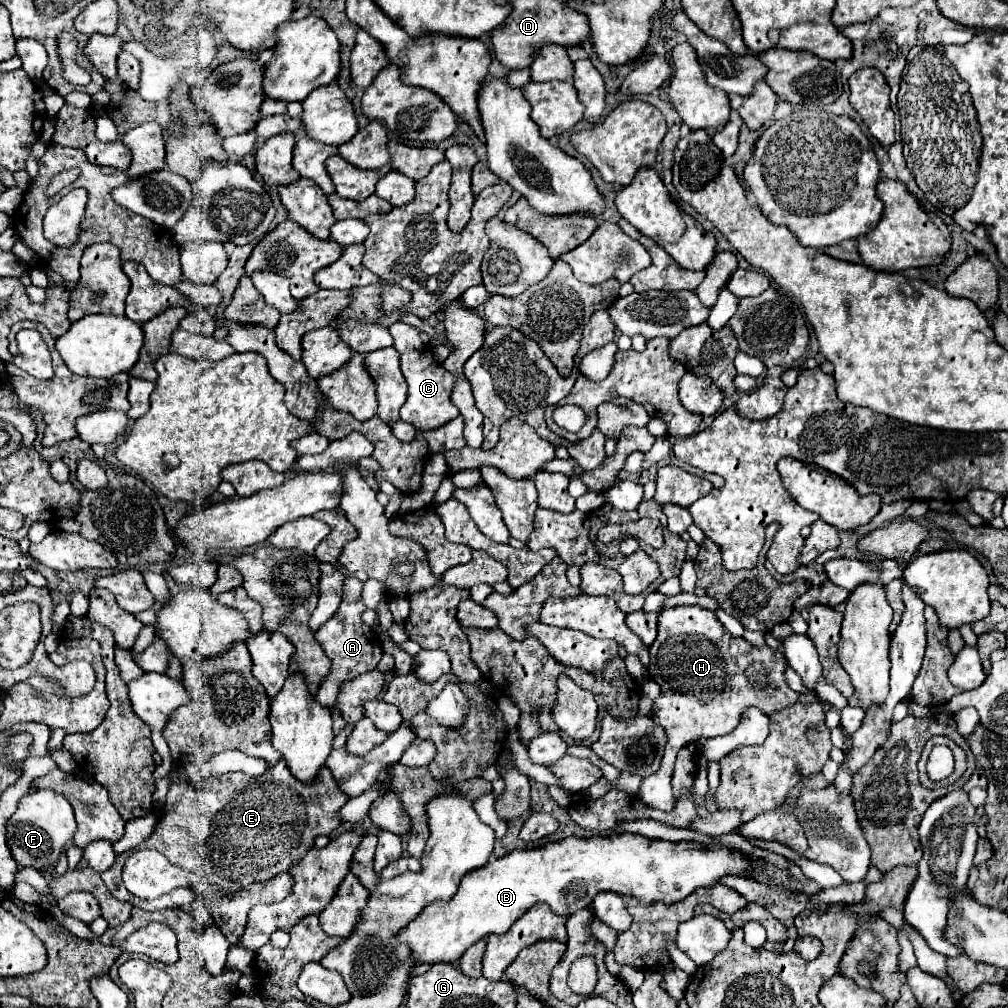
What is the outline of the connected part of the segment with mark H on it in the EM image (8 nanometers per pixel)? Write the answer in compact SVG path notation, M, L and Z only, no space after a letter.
M676 606L660 612L658 636L650 646L648 676L660 686L662 696L654 700L650 716L666 730L668 744L660 770L642 780L638 796L644 804L664 812L674 808L670 780L678 750L686 742L730 734L738 726L742 712L750 706L770 714L796 704L798 694L786 682L786 660L782 652L760 648L760 662L766 664L770 676L766 690L748 684L744 670L752 662L752 644L748 644L744 638L732 636L714 616L714 612L700 606Z

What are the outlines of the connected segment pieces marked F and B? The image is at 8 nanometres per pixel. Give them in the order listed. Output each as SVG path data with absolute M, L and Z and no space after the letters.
M36 790L20 798L18 808L8 822L8 844L12 856L22 866L30 866L30 868L56 866L58 856L66 846L66 842L72 842L74 830L76 830L76 822L70 802L54 790Z
M612 834L612 836L592 836L592 838L564 838L560 842L548 842L542 848L532 850L512 850L502 858L492 858L486 866L468 872L456 896L448 902L432 902L426 906L402 932L400 942L408 944L418 960L424 962L450 962L454 964L474 942L490 934L506 934L508 928L534 904L544 902L552 912L560 916L570 916L582 908L588 908L598 892L628 894L640 902L664 902L674 904L690 896L696 888L708 888L716 884L722 876L742 876L752 868L752 858L744 852L730 850L724 846L702 846L698 842L666 842L650 840L640 834Z

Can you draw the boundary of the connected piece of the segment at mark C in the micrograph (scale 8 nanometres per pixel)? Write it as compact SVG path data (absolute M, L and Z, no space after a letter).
M396 322L390 326L390 332L394 336L394 348L400 352L402 374L408 382L408 398L406 398L404 406L400 408L400 418L422 432L440 428L442 424L448 424L450 420L454 420L458 416L458 408L450 400L450 394L452 394L454 382L456 382L454 376L440 362L434 360L432 346L422 342L420 330L416 330L404 322Z

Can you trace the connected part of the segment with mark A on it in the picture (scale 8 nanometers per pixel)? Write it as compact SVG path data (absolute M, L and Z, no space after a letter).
M348 576L344 580L342 602L340 602L338 612L314 634L316 640L320 642L320 646L324 648L326 656L332 660L332 672L330 672L328 680L324 680L324 684L320 684L318 694L316 694L316 700L326 708L334 708L336 696L346 680L352 680L364 672L374 670L382 658L382 642L380 642L378 634L362 622L364 610L366 610L366 606L362 602L362 582L354 576Z

